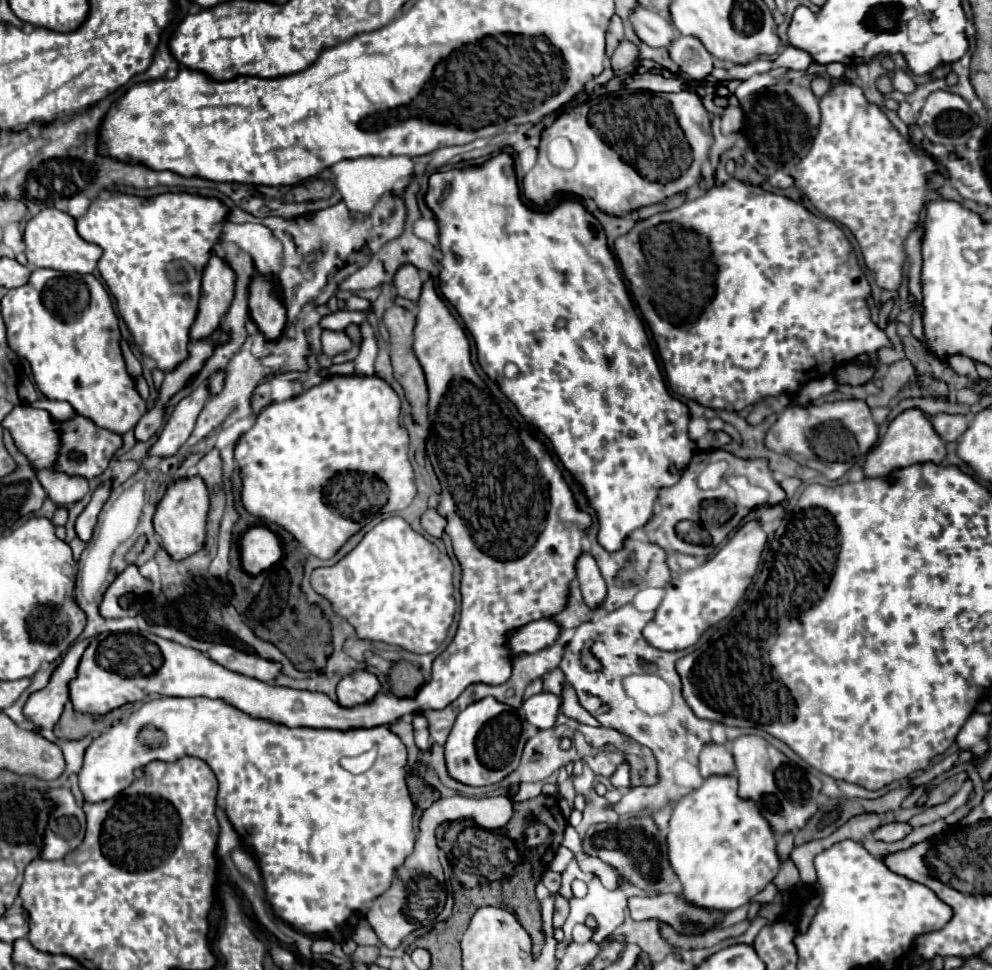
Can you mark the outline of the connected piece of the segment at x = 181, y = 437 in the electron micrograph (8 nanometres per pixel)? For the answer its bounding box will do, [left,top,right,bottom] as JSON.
[148,384,208,458]

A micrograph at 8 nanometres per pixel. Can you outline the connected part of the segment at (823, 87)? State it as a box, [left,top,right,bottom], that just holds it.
[812,76,830,98]

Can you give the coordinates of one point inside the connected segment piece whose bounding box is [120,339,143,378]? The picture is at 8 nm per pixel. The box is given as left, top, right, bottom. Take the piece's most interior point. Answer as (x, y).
(134, 367)

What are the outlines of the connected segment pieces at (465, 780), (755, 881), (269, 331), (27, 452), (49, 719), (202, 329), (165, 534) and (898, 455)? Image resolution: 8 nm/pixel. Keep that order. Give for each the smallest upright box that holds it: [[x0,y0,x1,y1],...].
[[444,698,526,786],[668,774,780,910],[250,276,286,342],[2,404,60,470],[24,640,88,730],[192,252,234,340],[154,476,210,560],[864,408,946,478]]

